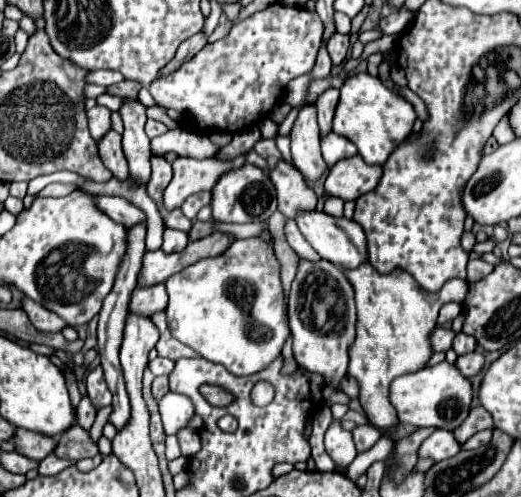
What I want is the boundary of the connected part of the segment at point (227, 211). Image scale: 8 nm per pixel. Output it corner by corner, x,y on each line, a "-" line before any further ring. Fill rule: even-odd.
249,163
223,173
223,177
219,177
219,181
211,189
211,193
213,193
213,199
211,199
213,217
217,221
225,221
225,223
259,221
259,223
267,223
269,217
277,211
275,187
269,179
269,175
263,169
259,169
255,165
249,165

